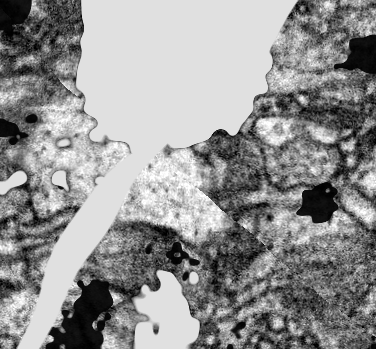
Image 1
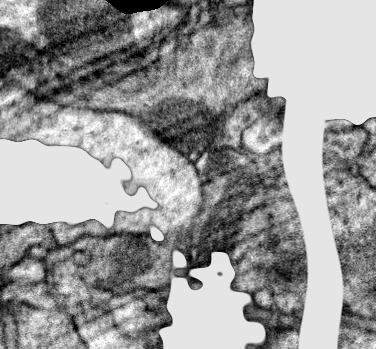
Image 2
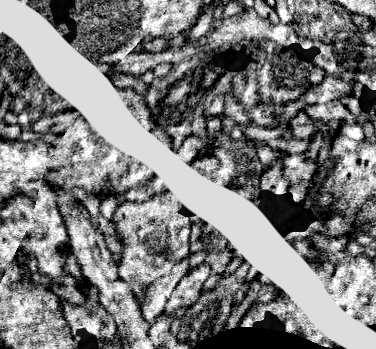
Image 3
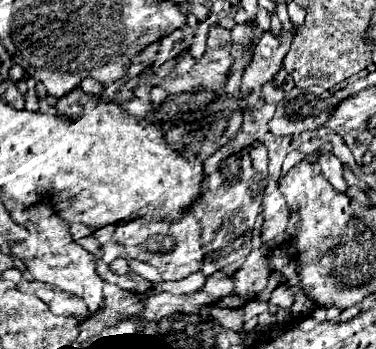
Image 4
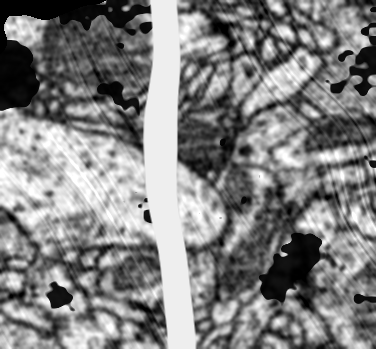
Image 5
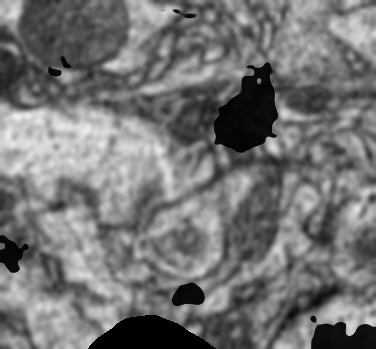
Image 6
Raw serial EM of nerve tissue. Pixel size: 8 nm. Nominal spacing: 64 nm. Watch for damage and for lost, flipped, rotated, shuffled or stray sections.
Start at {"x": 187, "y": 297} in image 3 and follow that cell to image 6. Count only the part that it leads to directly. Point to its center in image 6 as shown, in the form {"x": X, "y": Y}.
{"x": 220, "y": 299}

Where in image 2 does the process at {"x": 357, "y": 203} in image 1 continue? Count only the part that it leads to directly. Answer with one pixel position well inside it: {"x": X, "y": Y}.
{"x": 373, "y": 168}

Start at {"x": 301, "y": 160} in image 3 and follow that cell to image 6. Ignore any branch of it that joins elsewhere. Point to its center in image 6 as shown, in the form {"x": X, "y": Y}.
{"x": 306, "y": 198}

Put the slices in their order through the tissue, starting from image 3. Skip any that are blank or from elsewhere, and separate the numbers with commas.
3, 6, 4, 5, 2, 1

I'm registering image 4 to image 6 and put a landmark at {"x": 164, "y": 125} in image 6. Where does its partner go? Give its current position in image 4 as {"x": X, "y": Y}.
{"x": 149, "y": 130}

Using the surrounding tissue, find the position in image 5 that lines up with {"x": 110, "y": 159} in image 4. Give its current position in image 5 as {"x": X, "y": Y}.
{"x": 107, "y": 183}

